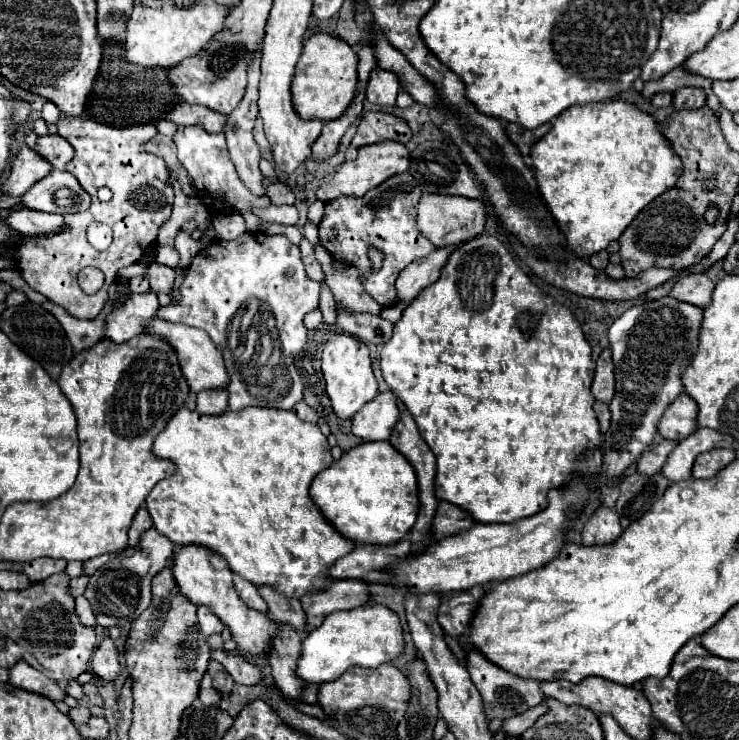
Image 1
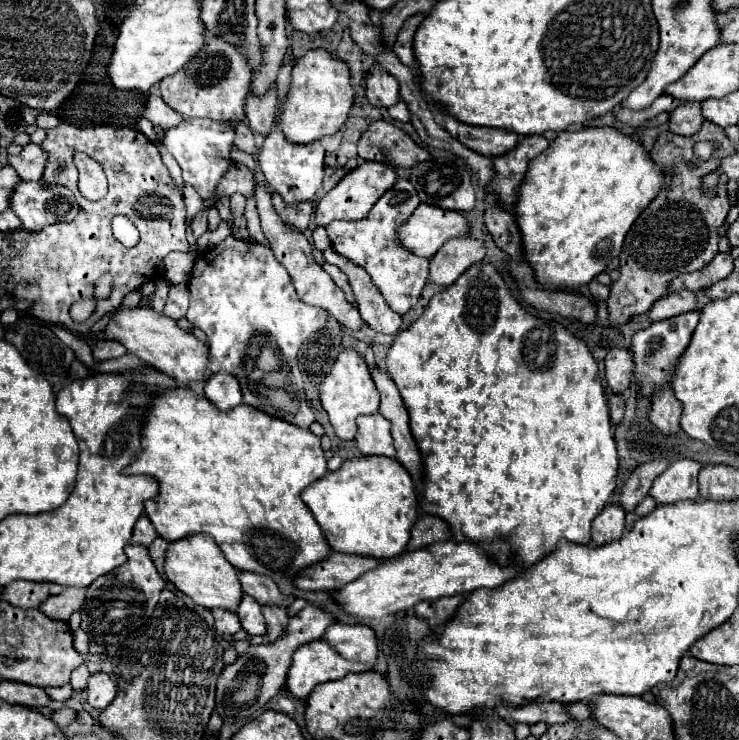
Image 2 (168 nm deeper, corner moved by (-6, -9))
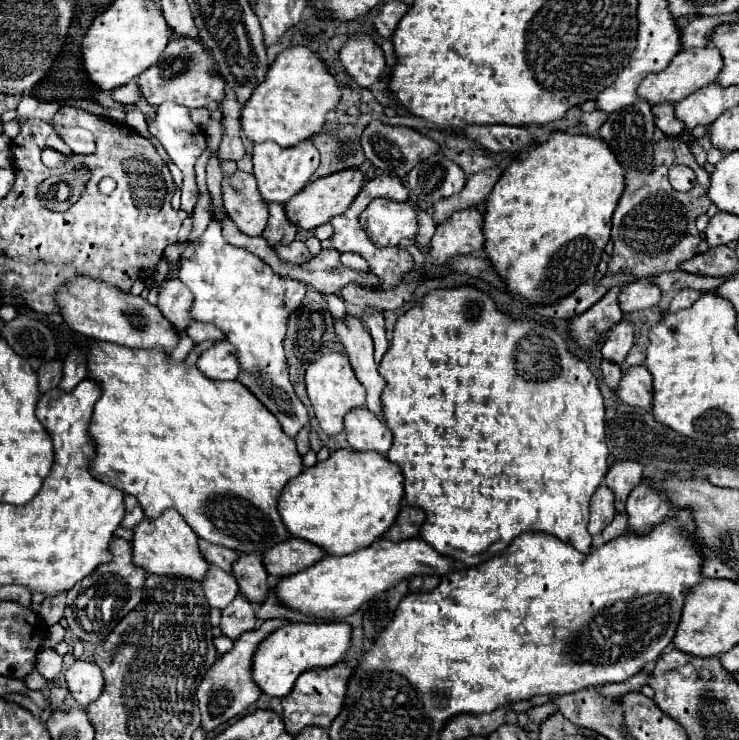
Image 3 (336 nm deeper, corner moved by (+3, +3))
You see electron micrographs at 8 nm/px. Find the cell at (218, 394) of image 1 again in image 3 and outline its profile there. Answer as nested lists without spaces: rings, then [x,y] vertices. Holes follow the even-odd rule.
[[[225,342],[213,344],[209,350],[201,354],[197,368],[211,380],[235,380],[239,374],[235,348],[231,348]]]

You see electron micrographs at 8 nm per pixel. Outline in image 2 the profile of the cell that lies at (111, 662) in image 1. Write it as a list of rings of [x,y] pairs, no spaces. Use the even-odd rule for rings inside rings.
[[[106,672],[92,674],[86,690],[88,690],[88,698],[86,698],[88,704],[92,708],[100,708],[100,710],[104,710],[116,696],[116,684],[110,678],[110,674],[106,674]]]

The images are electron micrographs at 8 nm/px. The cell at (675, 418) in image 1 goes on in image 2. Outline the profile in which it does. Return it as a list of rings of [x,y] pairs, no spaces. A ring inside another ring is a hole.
[[[672,390],[656,394],[652,400],[650,410],[650,422],[662,432],[662,434],[678,434],[680,432],[680,416],[682,408]]]

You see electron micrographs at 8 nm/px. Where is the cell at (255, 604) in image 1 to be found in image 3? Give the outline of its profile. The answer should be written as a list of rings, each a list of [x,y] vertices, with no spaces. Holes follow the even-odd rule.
[[[237,594],[237,598],[221,610],[221,632],[223,636],[237,640],[243,632],[251,632],[259,626],[259,620],[251,608],[251,604]]]

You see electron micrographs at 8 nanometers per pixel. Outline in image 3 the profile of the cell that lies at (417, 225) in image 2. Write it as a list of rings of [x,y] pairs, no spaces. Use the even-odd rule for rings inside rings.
[[[371,200],[359,214],[359,224],[375,246],[397,246],[403,238],[417,236],[417,212],[407,202]]]

